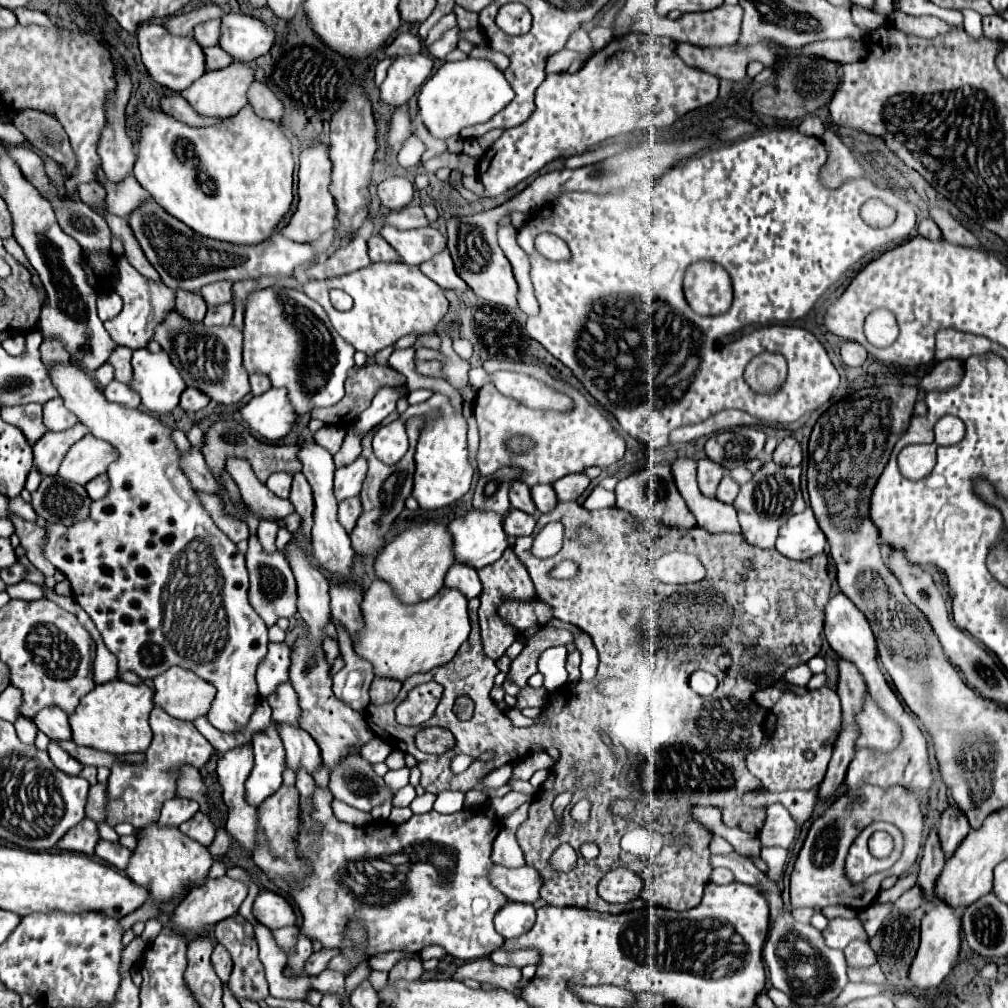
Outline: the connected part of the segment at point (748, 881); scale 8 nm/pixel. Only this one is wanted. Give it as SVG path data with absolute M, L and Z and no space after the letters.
M739 853L729 855L713 855L711 857L713 867L727 867L733 871L735 879L739 883L757 887L763 891L767 903L769 903L769 935L763 947L763 961L769 969L769 981L775 989L789 995L793 1001L805 1007L813 1007L815 1003L829 1003L833 1001L843 987L847 985L847 973L845 973L845 957L843 951L829 949L825 945L825 939L821 937L821 931L815 929L811 923L799 923L791 917L791 913L785 909L785 903L781 899L781 891L775 881L771 881L765 873L761 873L749 859L741 857Z

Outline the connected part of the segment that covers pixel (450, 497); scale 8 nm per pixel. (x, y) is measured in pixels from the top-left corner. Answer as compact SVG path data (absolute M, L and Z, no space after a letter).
M435 393L421 405L409 405L409 409L399 415L399 419L409 419L413 415L427 415L433 411L441 411L443 415L425 425L415 449L413 497L421 509L441 509L445 505L459 501L469 491L473 477L473 467L469 465L469 453L467 453L467 421L463 415L455 411L447 395Z

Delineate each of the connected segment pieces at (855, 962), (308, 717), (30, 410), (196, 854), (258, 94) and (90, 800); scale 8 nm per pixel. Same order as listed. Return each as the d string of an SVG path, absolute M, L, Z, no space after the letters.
M851 941L845 947L845 957L847 957L847 963L853 967L867 967L875 963L875 953L867 941Z
M301 635L295 641L295 647L291 651L289 683L293 685L293 689L297 691L299 701L301 701L299 725L313 735L313 739L317 741L317 745L321 749L323 763L333 771L335 765L341 763L341 759L351 749L361 749L373 737L373 731L369 729L369 725L365 725L363 713L347 707L333 695L333 691L331 691L333 681L331 681L329 671L331 671L331 663L325 659L323 645L309 645L309 641L305 641L305 637Z
M27 403L27 405L19 405L19 407L3 407L1 417L3 417L3 421L19 427L31 445L35 445L35 441L39 441L43 437L43 433L47 431L43 425L39 403Z
M153 823L139 829L137 847L133 849L133 857L129 859L125 875L135 883L145 885L153 899L173 901L175 897L181 897L185 889L201 887L211 865L213 857L207 847L197 845L197 841L185 837L177 827L161 827L159 823Z
M259 79L253 81L253 85L249 87L249 105L255 109L255 113L259 117L265 117L265 119L273 119L273 121L279 121L281 115L283 115L283 105L281 101L273 95L273 91L261 83Z
M97 783L97 785L93 785L89 789L89 797L87 797L87 805L85 805L85 815L89 819L93 819L95 823L105 821L105 799L107 799L105 789L107 787L101 785L101 783Z

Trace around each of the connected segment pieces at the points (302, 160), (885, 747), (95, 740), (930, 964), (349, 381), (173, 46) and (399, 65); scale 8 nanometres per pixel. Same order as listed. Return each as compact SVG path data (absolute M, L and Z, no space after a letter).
M315 143L315 145L301 151L301 155L299 155L299 175L297 177L299 177L299 183L297 183L299 203L297 203L297 209L291 215L289 223L281 229L281 235L289 237L297 243L311 243L311 241L317 241L323 233L331 231L335 227L335 217L337 217L335 199L329 191L331 161L329 161L327 145Z
M869 695L865 699L865 709L857 715L857 725L861 731L857 739L857 749L871 747L875 751L891 751L899 745L899 725L889 719Z
M113 679L109 683L95 685L95 689L87 693L79 707L69 715L73 741L77 745L109 751L113 755L147 751L153 737L149 727L149 713L153 707L153 689L145 683L131 685L121 679Z
M937 903L935 907L931 907L921 919L921 943L917 949L917 957L913 959L913 965L909 967L911 985L919 989L939 987L957 961L959 943L961 943L959 937L961 937L961 919L955 915L955 911L947 907L945 903Z
M367 363L345 379L345 397L333 407L313 409L311 419L321 419L327 425L345 425L345 423L351 425L359 417L359 413L371 405L373 395L377 393L379 387L383 385L397 387L403 383L405 375L397 373L395 369L387 365L381 367L377 363Z
M141 23L137 27L137 39L139 39L139 49L143 57L143 65L147 67L147 73L151 79L171 91L183 91L187 89L195 79L199 79L205 73L205 55L203 49L193 41L193 37L175 37L165 31L165 27L155 25L155 23Z
M425 53L397 57L387 71L387 79L379 87L381 101L391 107L405 105L429 79L431 71L433 59Z

